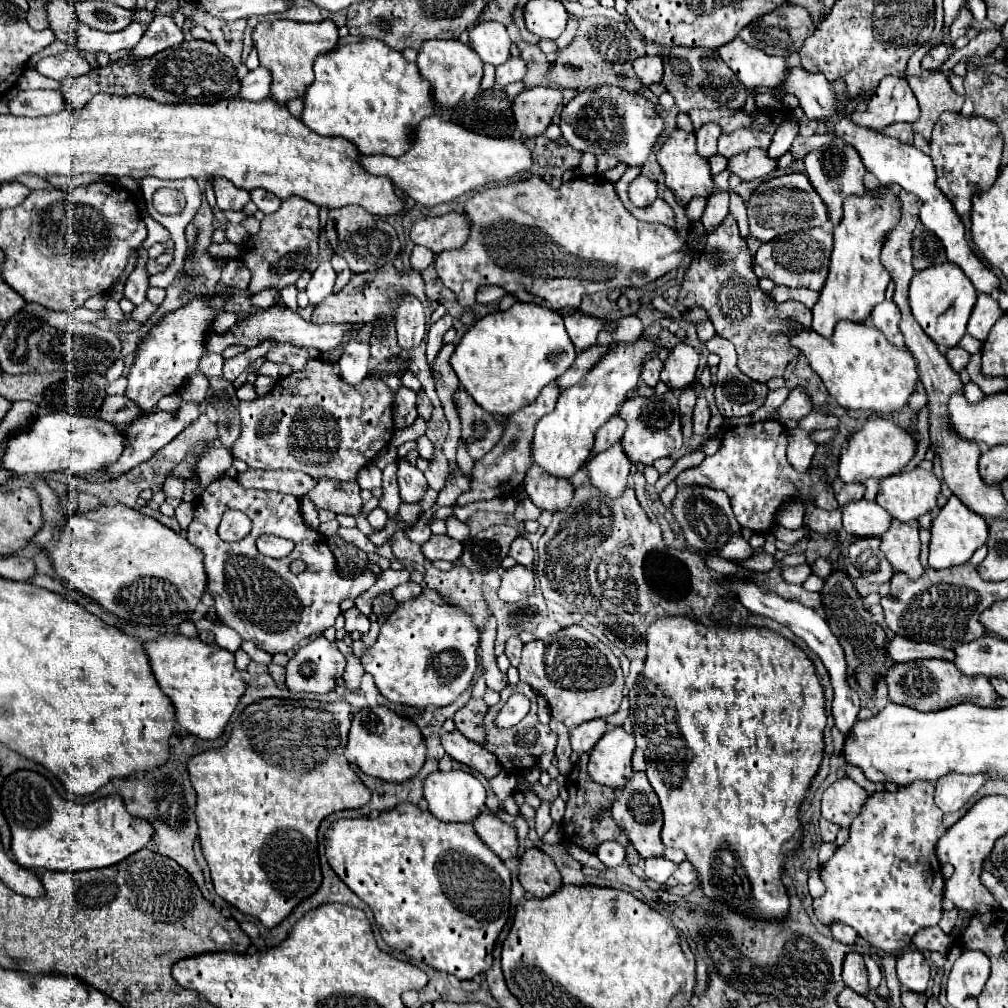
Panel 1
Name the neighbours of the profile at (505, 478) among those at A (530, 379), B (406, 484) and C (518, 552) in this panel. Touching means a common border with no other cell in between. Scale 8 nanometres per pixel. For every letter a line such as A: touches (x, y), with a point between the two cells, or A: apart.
A: touches (535, 399)
B: apart
C: apart

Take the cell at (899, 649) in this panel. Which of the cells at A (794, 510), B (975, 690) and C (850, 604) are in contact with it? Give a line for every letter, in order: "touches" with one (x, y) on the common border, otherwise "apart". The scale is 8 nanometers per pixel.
A: apart
B: touches (922, 658)
C: touches (885, 652)

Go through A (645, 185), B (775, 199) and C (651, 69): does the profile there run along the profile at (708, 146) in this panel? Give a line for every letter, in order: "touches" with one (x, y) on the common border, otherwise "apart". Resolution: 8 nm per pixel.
A: apart
B: apart
C: apart

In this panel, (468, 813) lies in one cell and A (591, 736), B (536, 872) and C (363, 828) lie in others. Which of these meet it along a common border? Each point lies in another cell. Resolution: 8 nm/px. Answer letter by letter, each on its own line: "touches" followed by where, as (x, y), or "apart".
A: apart
B: apart
C: touches (447, 821)

